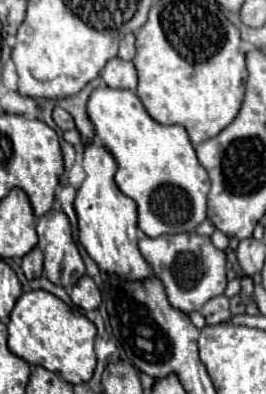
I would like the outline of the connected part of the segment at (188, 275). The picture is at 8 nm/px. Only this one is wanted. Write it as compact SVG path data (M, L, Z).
M189 232L189 234L173 234L173 236L159 236L159 238L143 238L139 242L139 250L143 258L151 264L153 274L161 278L169 302L185 314L193 310L201 310L207 300L225 292L227 256L225 252L217 250L211 244L209 236L199 236L195 232Z

